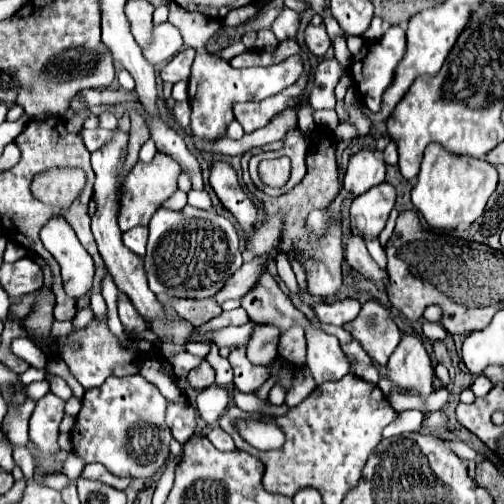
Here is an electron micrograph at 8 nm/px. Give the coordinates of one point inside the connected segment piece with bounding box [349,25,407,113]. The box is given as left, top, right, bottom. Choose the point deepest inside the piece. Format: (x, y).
(374, 68)

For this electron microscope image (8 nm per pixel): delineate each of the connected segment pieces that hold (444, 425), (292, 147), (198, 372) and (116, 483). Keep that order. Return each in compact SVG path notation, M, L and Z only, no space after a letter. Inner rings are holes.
M443 409L439 411L427 411L425 413L425 419L423 419L423 425L425 429L429 429L433 435L445 439L445 433L449 429L449 419L447 419L447 413Z
M291 129L285 137L283 137L283 155L291 157L291 177L283 187L293 189L303 177L305 177L305 155L309 149L309 139L299 131L299 129Z
M203 361L197 369L193 369L191 373L189 373L189 383L195 387L195 389L205 389L205 387L209 387L209 385L213 385L215 383L215 369L207 363L207 361Z
M99 463L85 465L81 477L83 477L83 479L91 479L91 481L101 481L101 483L105 483L105 485L109 485L109 487L119 489L119 491L125 489L125 487L129 485L129 481L131 481L131 479L119 479L119 477L113 477L113 475L111 475L103 465L99 465Z

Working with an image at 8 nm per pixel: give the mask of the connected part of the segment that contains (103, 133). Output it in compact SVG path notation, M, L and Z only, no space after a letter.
M83 128L83 141L85 141L85 147L91 151L91 153L95 153L95 151L99 151L101 147L105 147L111 139L113 139L113 131L105 130L102 128L98 129L85 129Z

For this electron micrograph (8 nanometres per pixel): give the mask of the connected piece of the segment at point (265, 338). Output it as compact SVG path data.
M267 323L267 325L255 325L255 331L251 333L251 339L247 343L247 357L255 365L265 365L265 361L273 361L277 357L279 349L279 337L281 329Z

